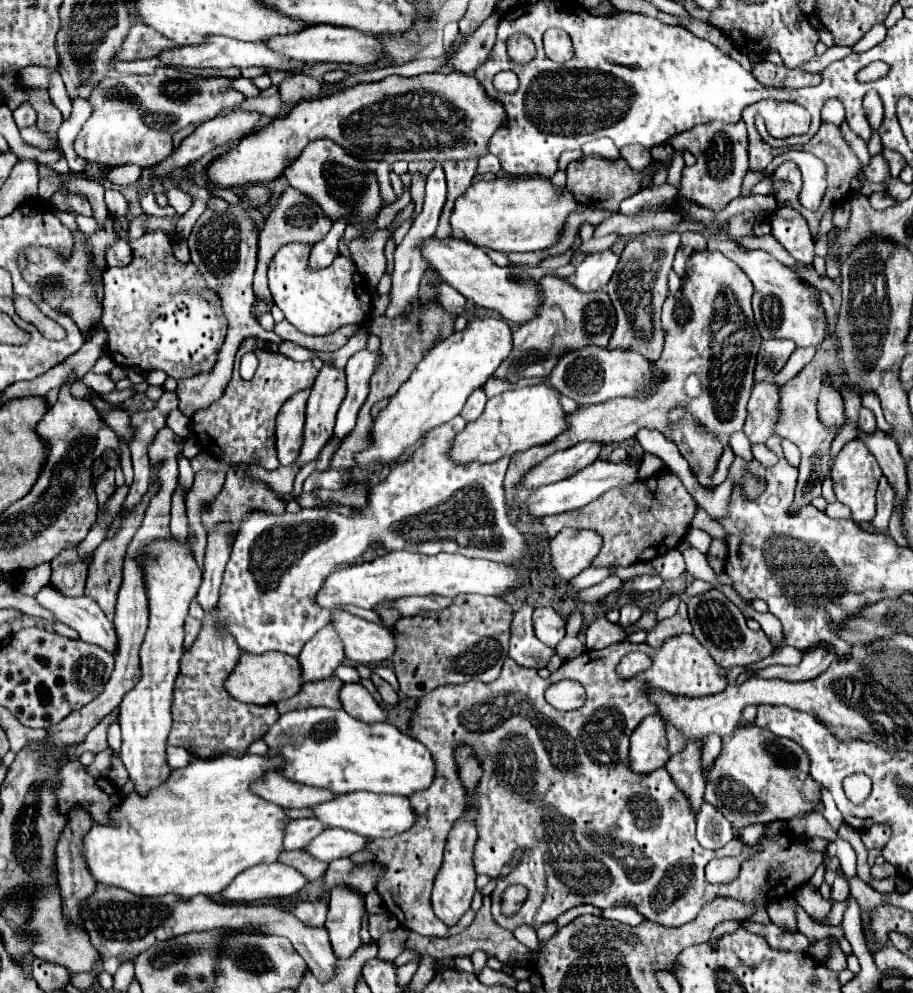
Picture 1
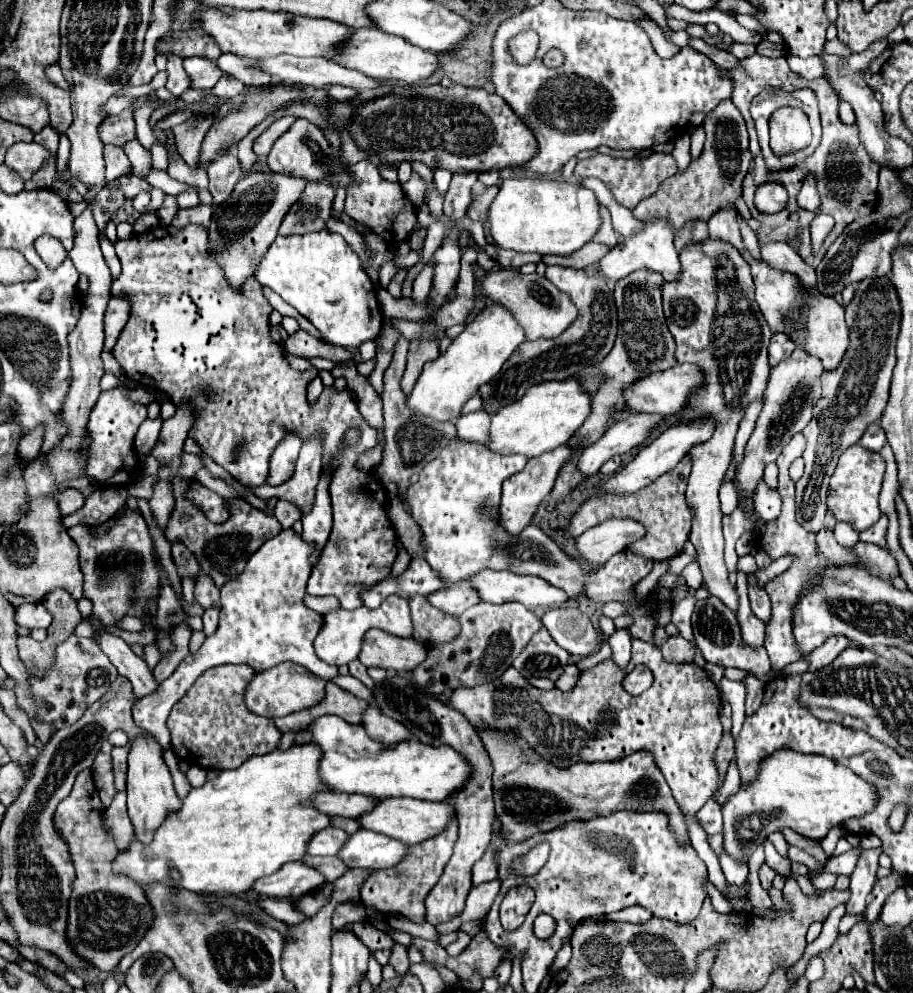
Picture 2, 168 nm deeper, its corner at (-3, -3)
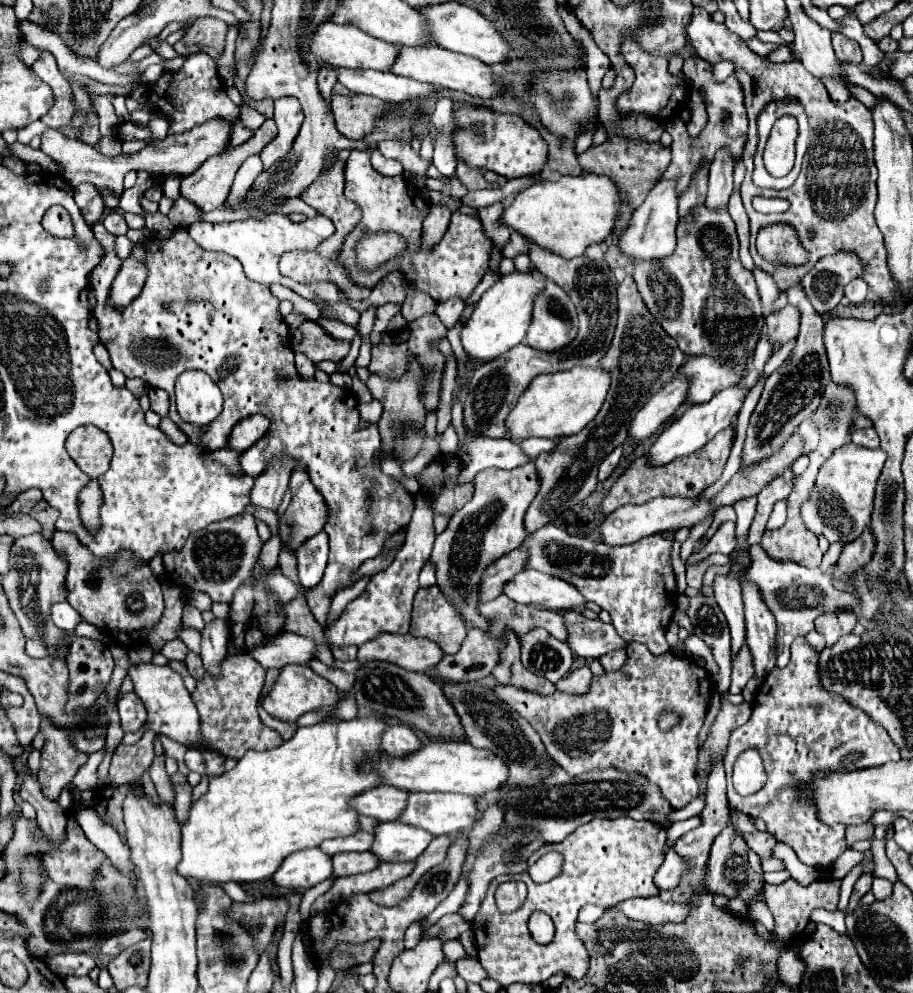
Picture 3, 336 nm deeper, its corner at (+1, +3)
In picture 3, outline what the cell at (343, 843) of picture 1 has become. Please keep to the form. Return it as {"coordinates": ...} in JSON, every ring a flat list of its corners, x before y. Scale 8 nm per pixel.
{"coordinates":[[382,822,374,832,372,852,382,862,412,862,428,848,430,842,432,842,432,834,426,834,416,826,404,826,402,822]]}

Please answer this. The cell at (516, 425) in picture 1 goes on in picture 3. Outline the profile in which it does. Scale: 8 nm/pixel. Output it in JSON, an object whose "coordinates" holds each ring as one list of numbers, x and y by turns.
{"coordinates":[[580,366,568,372,536,376,528,386,528,390,520,396,516,408,508,414,506,426,510,430,510,438,524,440,530,436,554,438,554,436,578,434,600,412,608,388,610,388,610,374,600,366,596,368]]}

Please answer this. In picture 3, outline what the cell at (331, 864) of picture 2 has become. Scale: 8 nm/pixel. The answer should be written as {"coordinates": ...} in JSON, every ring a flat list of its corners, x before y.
{"coordinates":[[342,852,332,856,332,862,336,876,352,876,380,866,380,858,376,858,372,852]]}

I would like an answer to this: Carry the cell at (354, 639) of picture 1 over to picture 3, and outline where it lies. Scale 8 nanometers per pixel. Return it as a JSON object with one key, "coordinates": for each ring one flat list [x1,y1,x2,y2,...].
{"coordinates":[[380,634,378,638,362,644,356,656,358,662,388,660,412,672,432,670,440,664,440,658,444,658,444,652,436,642,426,638,414,638,412,634]]}

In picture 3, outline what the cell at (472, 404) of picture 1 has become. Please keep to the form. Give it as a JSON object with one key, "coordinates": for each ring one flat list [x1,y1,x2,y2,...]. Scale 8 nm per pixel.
{"coordinates":[[468,438,464,450,470,454,472,462,460,472,460,482,472,482,474,476,486,468,512,470,516,466,524,466,524,462,532,462,532,458,528,458,524,450,520,450,520,442,512,442,508,438]]}

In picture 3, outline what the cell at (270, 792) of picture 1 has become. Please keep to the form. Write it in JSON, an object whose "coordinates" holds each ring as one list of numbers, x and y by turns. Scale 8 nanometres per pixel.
{"coordinates":[[382,784,374,790,360,794,358,798,352,798,352,806,364,816,378,818,380,822,392,822,398,820,400,814,404,812,408,794,410,792,400,790,396,786]]}

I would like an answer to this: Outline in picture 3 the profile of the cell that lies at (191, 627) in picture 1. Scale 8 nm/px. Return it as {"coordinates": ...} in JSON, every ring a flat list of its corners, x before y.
{"coordinates":[[188,652,188,656,186,656,186,668,188,668,188,672,190,672,190,676,192,676,194,680,202,680,202,676,204,676,204,666,202,666,200,658,198,658,194,652]]}

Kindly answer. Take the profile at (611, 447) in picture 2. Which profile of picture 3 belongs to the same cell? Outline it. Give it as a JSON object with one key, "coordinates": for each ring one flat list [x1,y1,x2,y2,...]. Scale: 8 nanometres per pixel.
{"coordinates":[[674,378,668,382,636,412,628,430,630,438,650,438,684,404,684,394,688,394,688,382,684,382,684,378]]}

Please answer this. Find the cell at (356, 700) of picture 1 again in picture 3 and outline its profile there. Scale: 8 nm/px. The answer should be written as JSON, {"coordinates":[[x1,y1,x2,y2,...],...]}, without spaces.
{"coordinates":[[388,726,386,732,382,734,382,748,394,756,394,758,402,758,408,756,416,750,420,750,422,742,416,738,416,734,408,728,408,726]]}

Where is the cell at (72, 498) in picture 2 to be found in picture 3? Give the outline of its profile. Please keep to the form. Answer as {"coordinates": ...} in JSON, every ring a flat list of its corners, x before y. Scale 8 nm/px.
{"coordinates":[[40,500,40,502,30,510,30,516,41,523,42,536,44,536,46,540,50,540,52,534,54,534,54,522,56,522,56,518,58,518,58,512,56,512,54,508,50,508,44,500]]}

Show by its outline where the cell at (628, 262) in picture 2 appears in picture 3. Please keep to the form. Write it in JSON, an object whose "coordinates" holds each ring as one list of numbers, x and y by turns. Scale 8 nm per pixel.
{"coordinates":[[662,180,658,182,644,204,634,210,630,228,620,238,620,250,634,260,650,260,650,258,664,258,670,256,676,248,676,224,678,224,678,194,676,182]]}

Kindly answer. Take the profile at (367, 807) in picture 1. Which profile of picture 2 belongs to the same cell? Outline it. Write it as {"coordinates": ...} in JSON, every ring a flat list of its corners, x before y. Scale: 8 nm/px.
{"coordinates":[[380,798,376,800,376,808,372,808,372,812,364,812,364,816,358,816,356,820,360,822,360,828,364,830,390,836,404,844,418,844,442,832,452,812,454,808,446,802,426,802,426,800,416,800,416,798]]}

